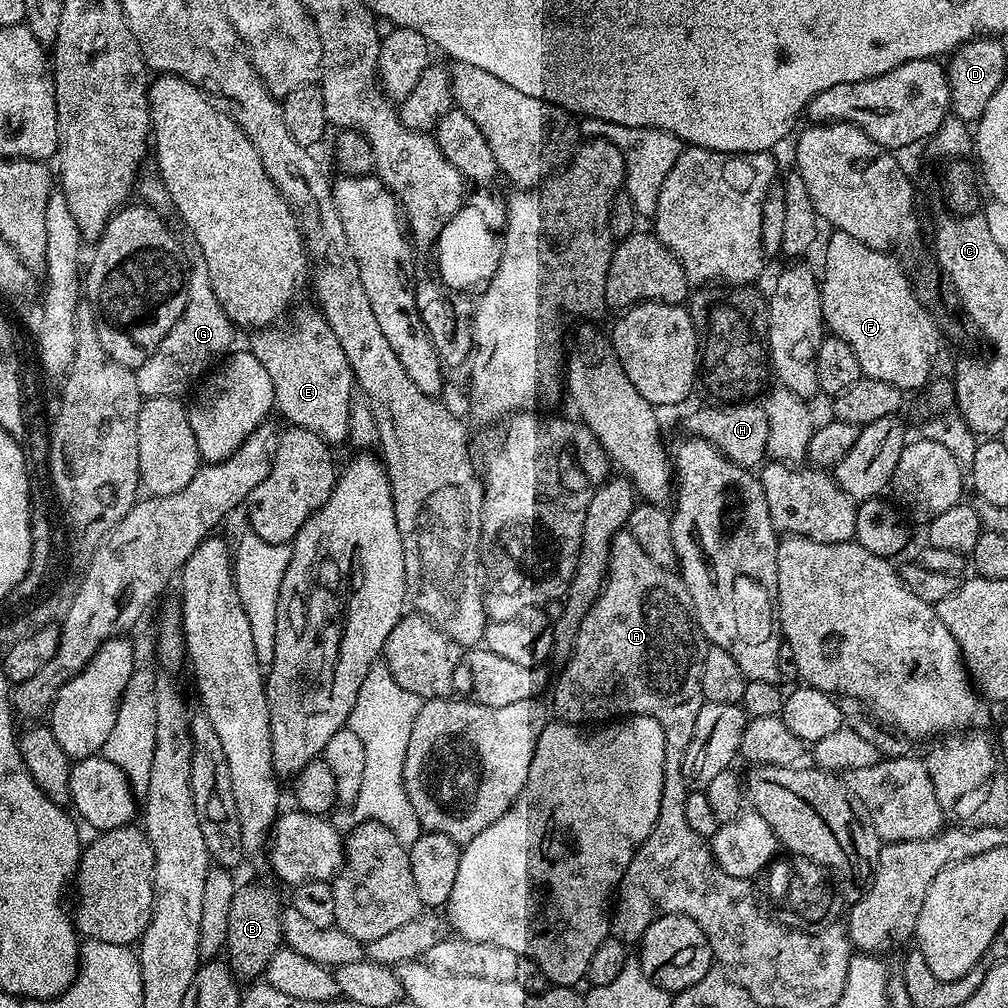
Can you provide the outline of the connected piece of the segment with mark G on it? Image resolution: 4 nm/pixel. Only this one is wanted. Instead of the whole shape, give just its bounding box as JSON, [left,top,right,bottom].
[135,258,234,397]

